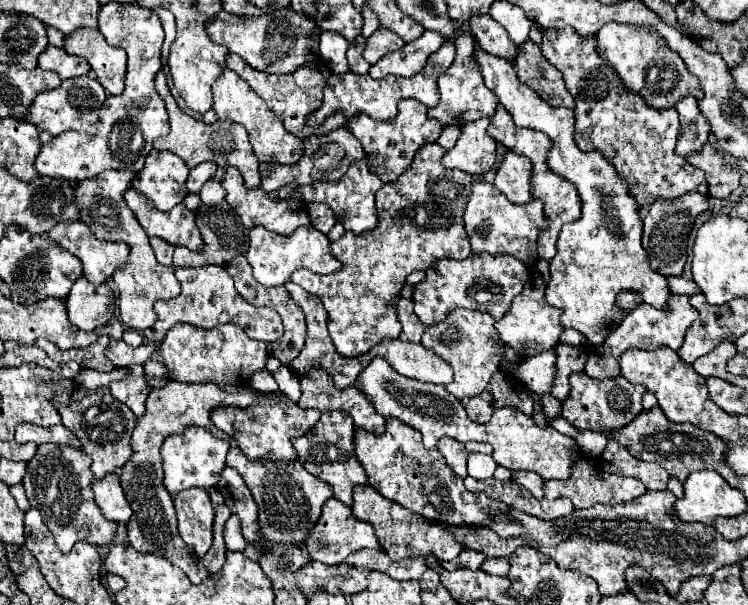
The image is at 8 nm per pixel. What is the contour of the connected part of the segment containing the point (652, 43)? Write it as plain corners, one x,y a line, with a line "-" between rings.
607,24
599,30
597,42
599,42
599,54
603,56
603,60
619,72
623,84
631,92
643,94
649,106
673,108
675,102
679,102
687,94
695,96
697,100
703,98
703,90
697,78
685,70
685,62
681,60
681,56
667,46
667,42
661,38
659,32
643,26
633,26
633,24

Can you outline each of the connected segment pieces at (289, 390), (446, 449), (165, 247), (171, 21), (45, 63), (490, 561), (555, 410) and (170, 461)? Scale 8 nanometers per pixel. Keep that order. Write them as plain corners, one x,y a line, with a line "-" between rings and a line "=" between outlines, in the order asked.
279,368
277,372
273,372
273,378
275,382
279,384
279,392
283,392
287,398
291,398
293,402
299,400
299,394
301,394
301,386
299,386
299,380
297,376
287,370
287,368
=
441,438
437,448
441,450
441,454
445,456
447,466
461,478
467,478
467,450
461,442
457,442
455,438
=
151,238
151,246
153,246
153,252
157,256
157,260
163,264
163,266
173,266
173,250
175,246
171,246
169,242
165,240
159,240
159,238
=
163,8
155,10
155,14
161,18
161,26
165,30
165,42
163,42
163,52
161,52
161,62
165,64
167,54
169,54
169,46
175,40
175,18
173,18
173,14
169,10
163,10
=
49,46
39,56
39,68
57,72
61,76
61,80
67,80
73,76
83,76
83,74
89,74
89,70
91,70
91,66
85,58
71,56
63,48
57,48
57,46
=
485,558
481,570
487,574
495,574
495,576
507,576
509,572
507,558
=
543,394
539,396
539,402
541,402
541,410
545,414
547,420
553,420
553,418
559,418
561,416
561,402
549,394
=
189,426
181,434
171,434
165,438
161,446
161,458
163,458
163,484
171,496
179,494
181,490
199,486
199,488
211,488
217,486
219,476
225,468
225,454
229,450
229,442
213,436
207,428

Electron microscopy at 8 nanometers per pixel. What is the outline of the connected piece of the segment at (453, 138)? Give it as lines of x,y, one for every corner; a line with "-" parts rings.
447,126
447,128
443,128
443,132
441,132
441,136
439,136
437,142
439,142
443,148
449,150
449,148
457,142
459,134
461,134
461,128
459,128
459,126

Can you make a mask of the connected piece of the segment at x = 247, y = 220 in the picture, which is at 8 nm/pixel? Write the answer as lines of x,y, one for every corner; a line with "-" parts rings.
227,168
225,170
225,176
221,180
227,196
227,204
235,210
235,214
241,218
241,222
247,226
247,228
253,228
253,226
263,226
271,232
277,232
277,234
293,234
299,226
305,226
309,224
311,220
307,220
307,210
305,210
305,204
303,202
297,202
297,200
281,200
281,202
273,202
261,188
259,190
247,190
247,186
243,186
243,178
239,174
239,170
235,168

